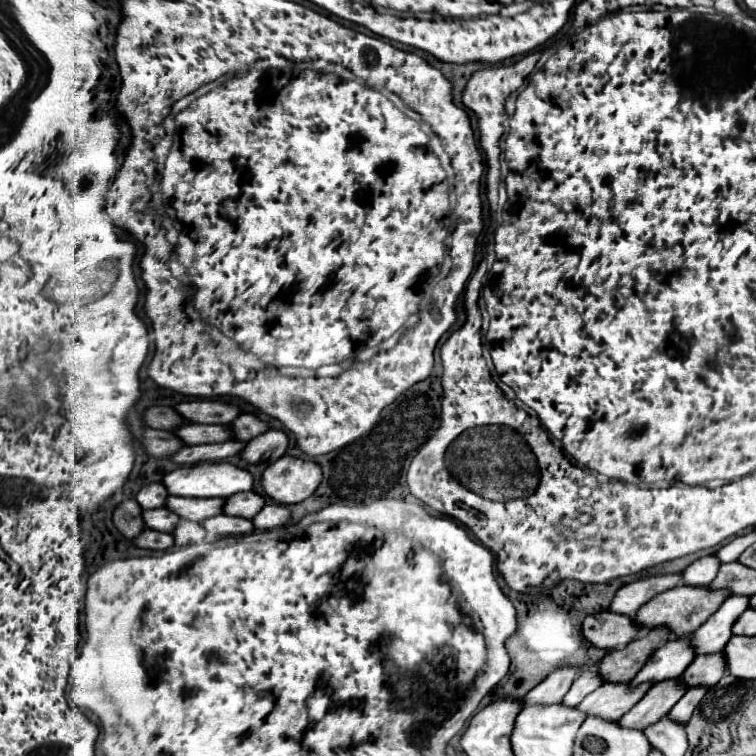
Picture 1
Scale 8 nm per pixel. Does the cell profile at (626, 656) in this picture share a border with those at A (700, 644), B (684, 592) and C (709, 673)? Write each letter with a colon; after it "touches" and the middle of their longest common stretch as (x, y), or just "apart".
A: apart
B: touches (661, 626)
C: apart

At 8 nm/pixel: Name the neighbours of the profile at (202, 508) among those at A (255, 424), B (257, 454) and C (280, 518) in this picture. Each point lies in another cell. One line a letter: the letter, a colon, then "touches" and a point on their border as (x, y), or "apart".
A: apart
B: apart
C: apart

